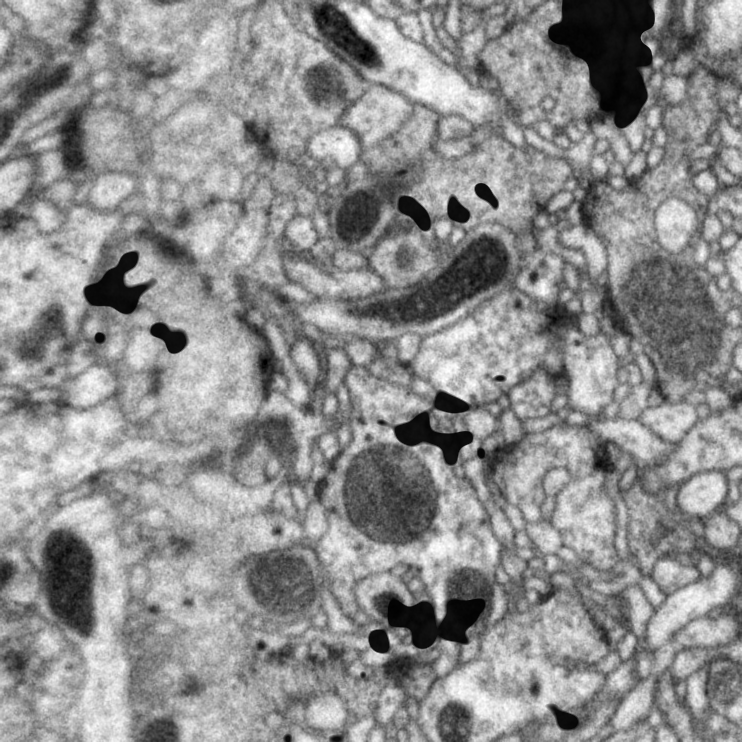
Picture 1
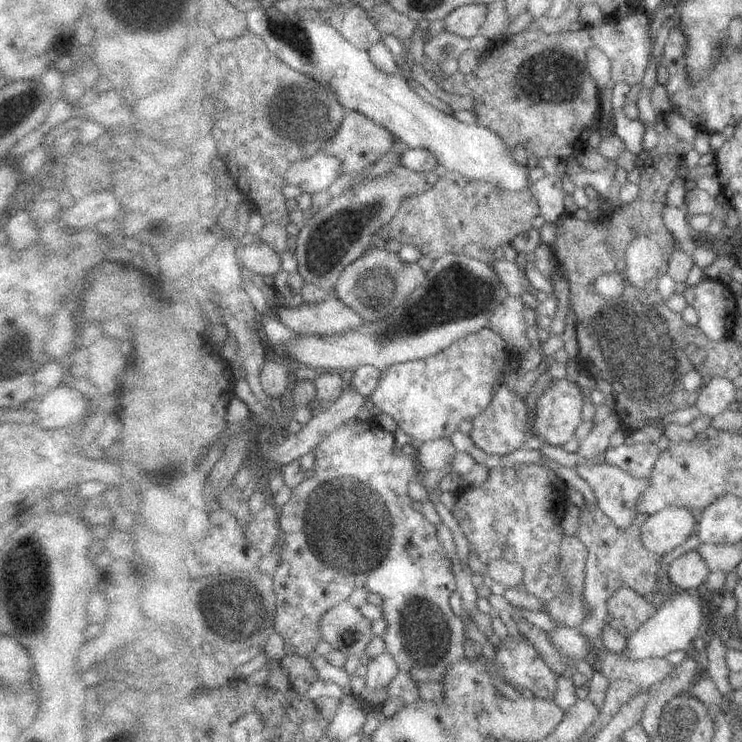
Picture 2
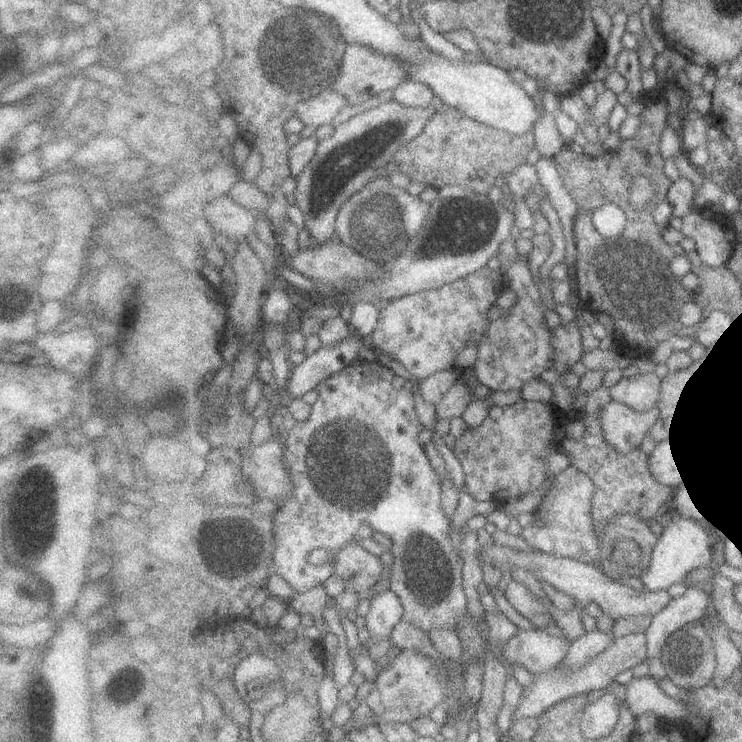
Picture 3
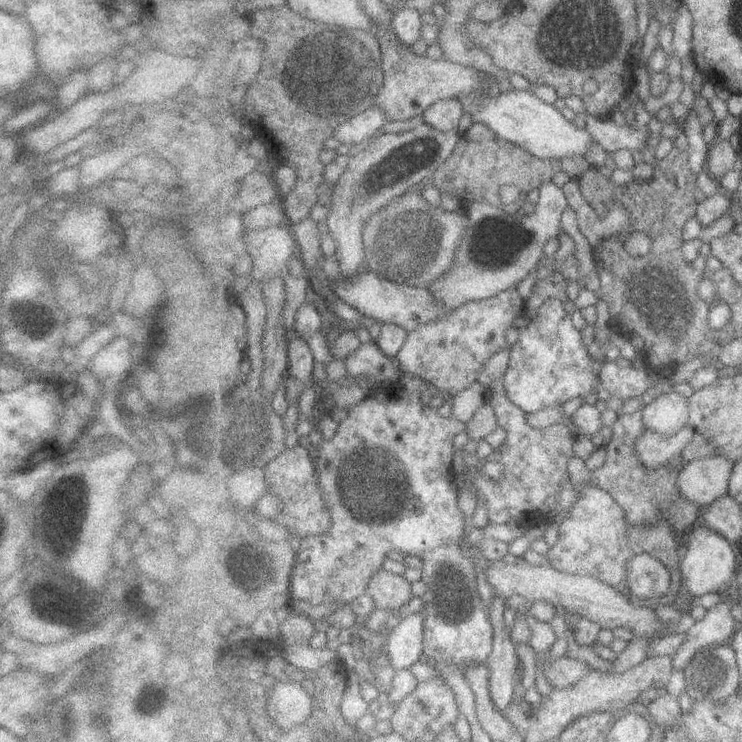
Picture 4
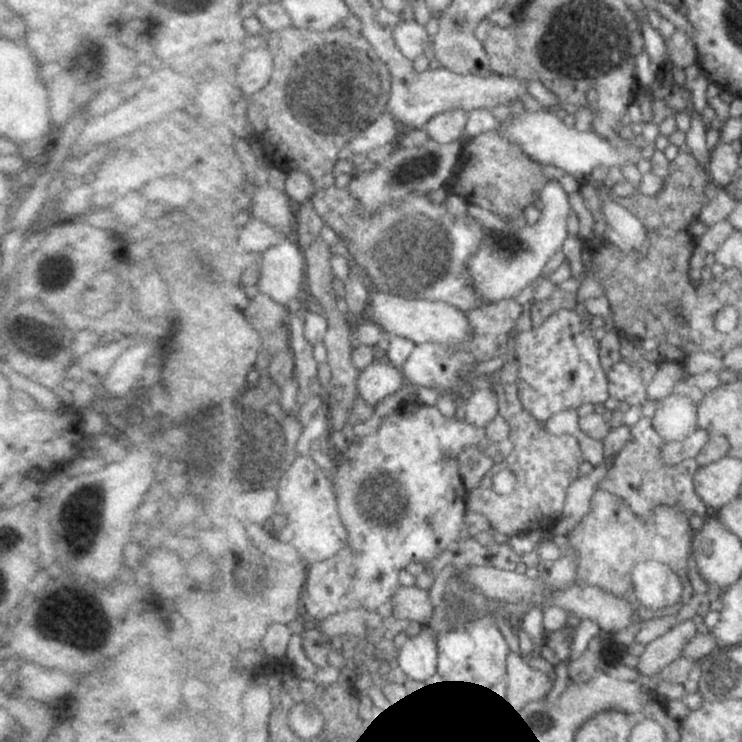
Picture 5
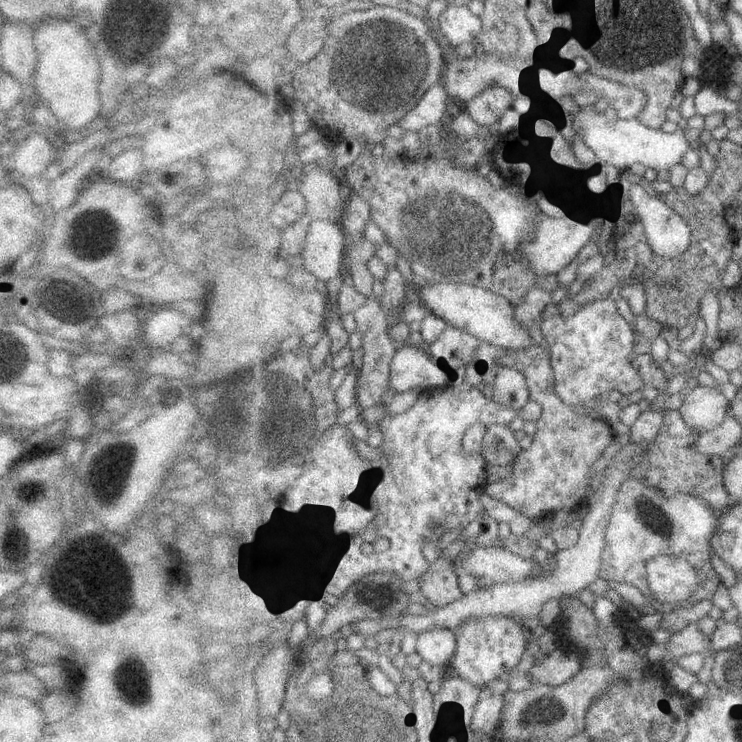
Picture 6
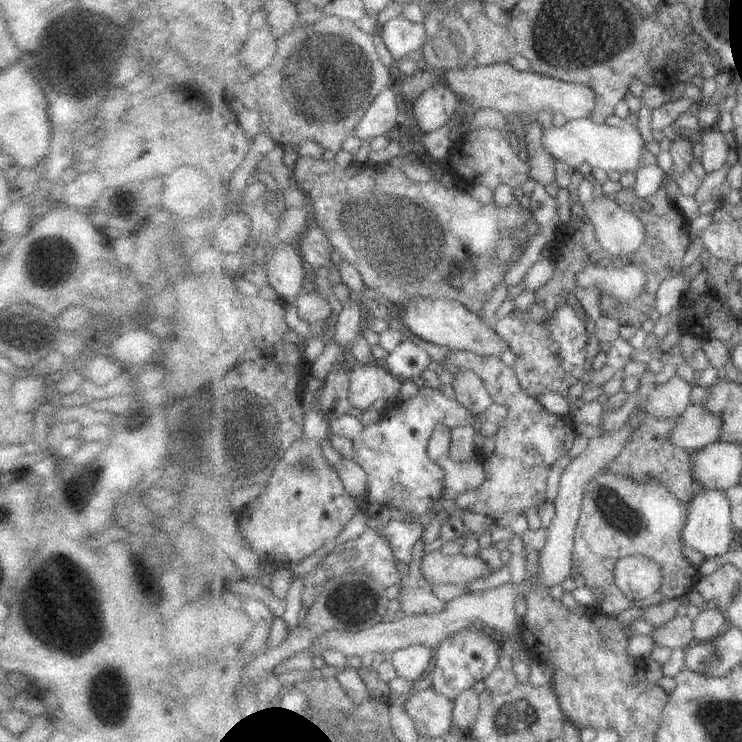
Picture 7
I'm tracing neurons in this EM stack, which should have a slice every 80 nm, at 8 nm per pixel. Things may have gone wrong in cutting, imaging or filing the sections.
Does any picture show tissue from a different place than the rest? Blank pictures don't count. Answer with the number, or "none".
none

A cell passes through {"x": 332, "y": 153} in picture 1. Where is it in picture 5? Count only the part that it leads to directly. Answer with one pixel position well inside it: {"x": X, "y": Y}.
{"x": 385, "y": 131}

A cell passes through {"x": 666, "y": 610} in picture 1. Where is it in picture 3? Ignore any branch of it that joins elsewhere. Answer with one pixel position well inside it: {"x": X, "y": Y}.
{"x": 684, "y": 546}

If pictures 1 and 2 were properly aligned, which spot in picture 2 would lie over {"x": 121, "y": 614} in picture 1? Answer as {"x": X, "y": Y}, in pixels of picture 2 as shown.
{"x": 78, "y": 637}

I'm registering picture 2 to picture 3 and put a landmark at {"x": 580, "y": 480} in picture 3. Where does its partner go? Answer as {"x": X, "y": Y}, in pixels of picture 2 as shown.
{"x": 577, "y": 546}

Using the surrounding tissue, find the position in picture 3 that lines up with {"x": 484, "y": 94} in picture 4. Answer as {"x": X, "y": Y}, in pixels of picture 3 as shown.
{"x": 454, "y": 73}

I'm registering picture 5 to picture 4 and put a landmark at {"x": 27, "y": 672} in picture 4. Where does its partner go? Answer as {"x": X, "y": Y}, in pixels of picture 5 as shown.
{"x": 43, "y": 692}

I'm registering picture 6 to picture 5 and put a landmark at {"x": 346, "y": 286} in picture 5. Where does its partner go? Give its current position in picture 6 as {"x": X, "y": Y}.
{"x": 381, "y": 263}

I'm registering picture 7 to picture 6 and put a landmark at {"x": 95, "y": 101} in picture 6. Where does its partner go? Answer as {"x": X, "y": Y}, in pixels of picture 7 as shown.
{"x": 42, "y": 127}

